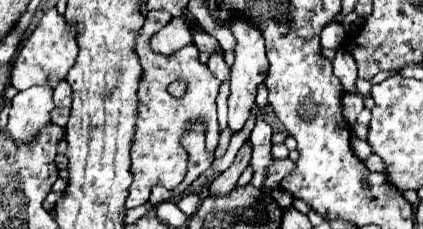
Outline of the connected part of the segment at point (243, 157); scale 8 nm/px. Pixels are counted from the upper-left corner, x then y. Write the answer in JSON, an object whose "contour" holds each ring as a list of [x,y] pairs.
{"contour":[[[245,144],[245,146],[241,146],[241,150],[239,150],[235,162],[231,164],[231,168],[227,168],[223,174],[219,174],[211,182],[209,194],[211,196],[227,196],[235,188],[235,184],[237,184],[239,176],[243,174],[243,170],[249,166],[249,158],[251,158],[251,144]]]}

